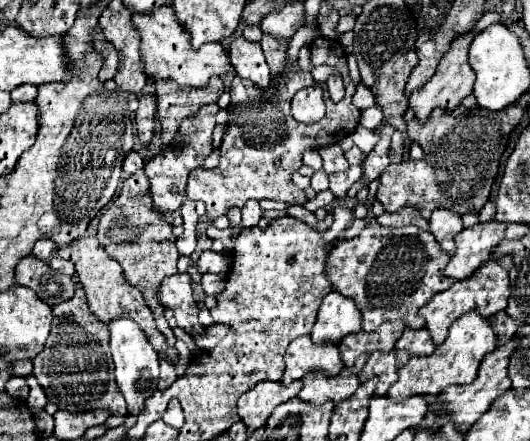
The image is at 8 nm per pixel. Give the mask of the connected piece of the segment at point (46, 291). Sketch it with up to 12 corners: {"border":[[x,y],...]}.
{"border":[[34,254],[16,264],[16,282],[54,306],[72,296],[68,276]]}

